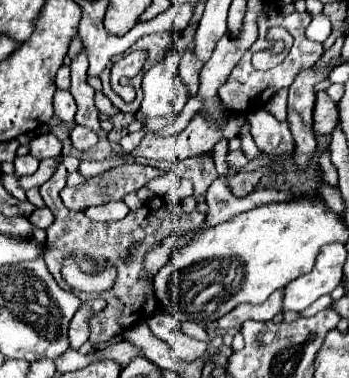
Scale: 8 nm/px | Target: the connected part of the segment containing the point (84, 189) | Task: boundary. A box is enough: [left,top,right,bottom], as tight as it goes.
[61,163,167,211]

